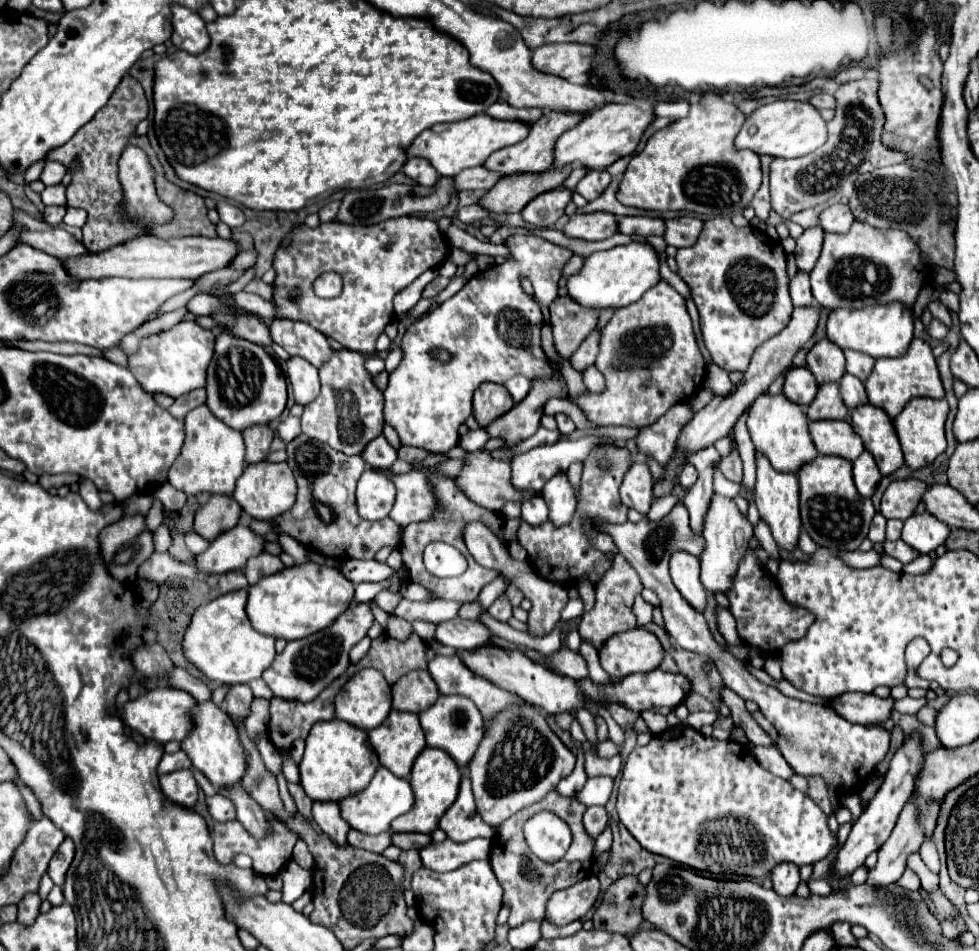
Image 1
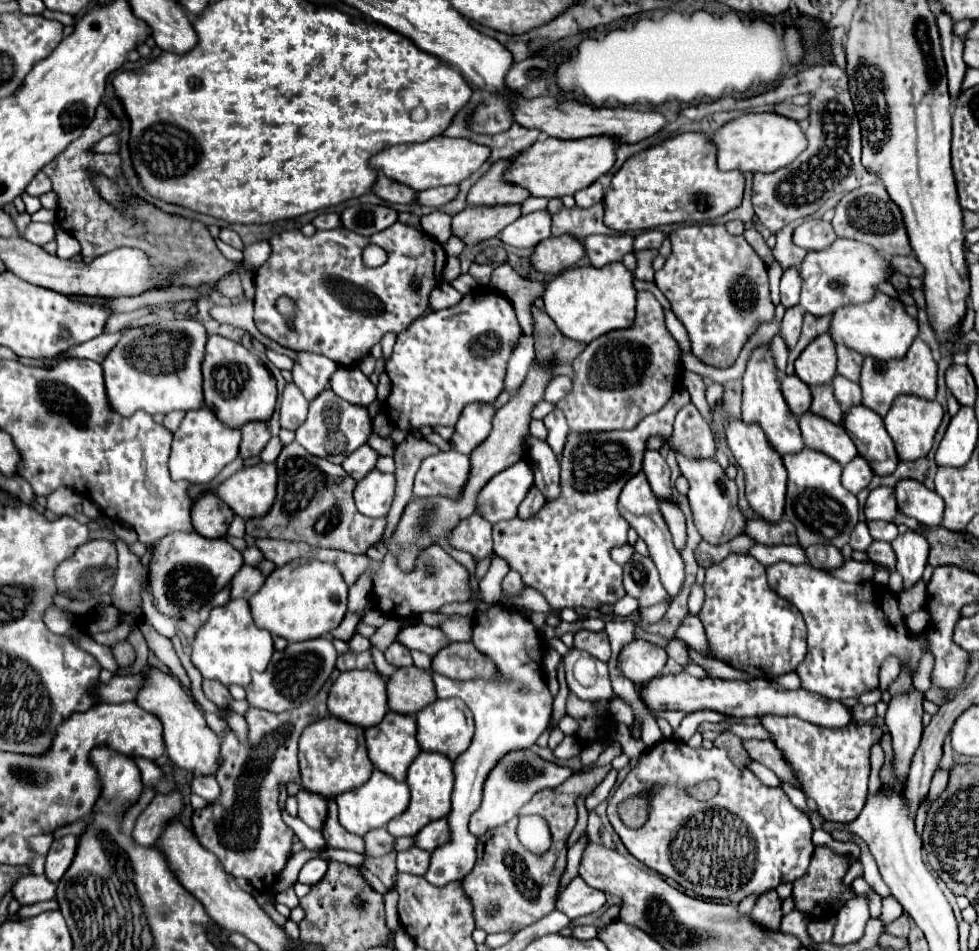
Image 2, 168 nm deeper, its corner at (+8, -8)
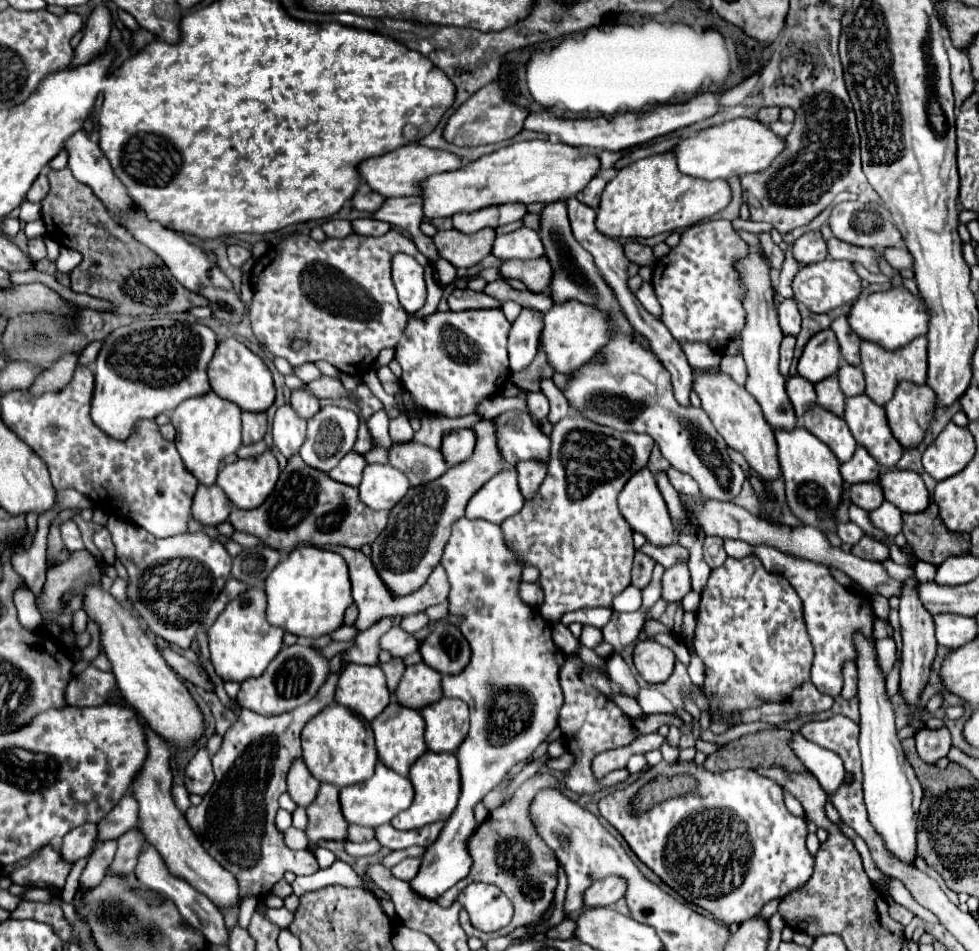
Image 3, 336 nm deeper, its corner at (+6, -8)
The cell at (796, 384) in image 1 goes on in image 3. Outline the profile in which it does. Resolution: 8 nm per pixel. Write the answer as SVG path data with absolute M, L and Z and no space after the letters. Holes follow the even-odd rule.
M788 376L786 378L786 394L796 410L796 416L800 418L808 408L812 408L816 404L816 392L812 382L808 382L802 376Z

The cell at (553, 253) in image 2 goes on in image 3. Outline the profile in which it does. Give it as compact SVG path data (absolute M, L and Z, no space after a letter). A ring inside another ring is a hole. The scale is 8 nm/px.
M540 256L538 260L506 260L500 266L500 274L504 278L516 278L524 282L532 292L546 292L554 272L550 268L550 260Z

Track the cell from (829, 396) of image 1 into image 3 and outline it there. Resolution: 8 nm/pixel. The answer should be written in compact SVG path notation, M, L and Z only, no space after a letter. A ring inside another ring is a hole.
M830 376L818 384L814 384L816 388L816 394L818 394L818 404L830 412L834 412L836 416L844 416L844 402L846 402L846 396L844 392L840 390L838 386L838 378L836 376Z

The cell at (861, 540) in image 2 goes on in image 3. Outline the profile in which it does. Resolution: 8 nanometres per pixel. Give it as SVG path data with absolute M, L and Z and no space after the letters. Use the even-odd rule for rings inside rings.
M842 522L842 524L838 524L838 536L840 536L842 542L858 544L858 540L864 536L864 532L862 532L862 528L856 526L854 522L846 522L846 524Z

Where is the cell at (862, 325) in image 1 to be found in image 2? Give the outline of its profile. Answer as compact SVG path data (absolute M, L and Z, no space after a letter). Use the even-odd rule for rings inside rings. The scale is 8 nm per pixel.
M876 294L876 298L866 304L852 304L838 308L834 312L830 334L836 344L844 344L860 352L862 356L874 356L878 360L894 360L902 358L908 352L912 340L918 334L918 322L916 318L906 314L904 306L898 300L886 294Z

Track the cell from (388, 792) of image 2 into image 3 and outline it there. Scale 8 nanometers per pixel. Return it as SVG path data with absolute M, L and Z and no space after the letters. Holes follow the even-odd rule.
M382 762L376 764L376 772L370 780L354 786L346 786L340 790L340 804L342 804L342 814L348 824L358 824L358 826L372 826L378 828L386 822L390 822L396 814L402 810L410 808L414 798L414 788L408 778L398 776L394 770L386 768Z

